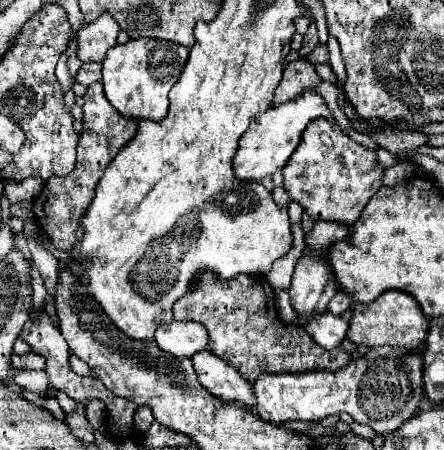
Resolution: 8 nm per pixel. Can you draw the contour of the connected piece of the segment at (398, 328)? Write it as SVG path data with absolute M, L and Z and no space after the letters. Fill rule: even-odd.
M386 291L380 295L374 303L352 305L354 317L350 321L348 339L356 345L390 345L390 347L402 347L408 351L424 351L426 349L426 335L428 335L428 317L422 315L422 309L418 307L418 301L412 295L404 295L404 291Z

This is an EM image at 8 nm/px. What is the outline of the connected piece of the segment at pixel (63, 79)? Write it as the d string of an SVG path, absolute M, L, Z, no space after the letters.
M66 52L62 53L62 57L60 57L58 65L56 65L56 77L58 77L64 93L66 93L68 87L72 87L72 83L74 83L74 79L72 79L72 75L70 75L70 71L68 71L68 65L66 65Z

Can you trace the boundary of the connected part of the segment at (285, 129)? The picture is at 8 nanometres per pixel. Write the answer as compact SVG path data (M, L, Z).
M306 91L300 97L296 97L288 103L282 103L278 107L270 107L266 113L258 115L238 143L238 151L232 159L234 175L242 181L262 181L264 177L274 175L278 169L282 169L286 165L290 155L296 151L296 147L300 143L300 135L306 129L306 125L318 117L326 117L330 123L334 123L322 97L312 91Z

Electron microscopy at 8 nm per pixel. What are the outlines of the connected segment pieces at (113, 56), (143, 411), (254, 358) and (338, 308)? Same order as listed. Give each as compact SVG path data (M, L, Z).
M130 39L124 45L114 45L106 53L102 83L106 99L128 119L162 121L168 115L168 93L180 79L188 61L188 49L178 43L160 39Z
M138 407L136 409L136 415L134 415L134 429L136 431L144 433L152 425L152 421L154 421L154 415L152 415L150 407Z
M202 273L196 277L196 287L182 299L174 303L174 319L178 321L198 321L202 323L210 333L210 351L218 355L220 359L228 361L232 367L238 369L238 373L254 383L260 373L300 373L300 371L338 371L344 365L352 361L350 353L346 353L342 347L326 351L306 333L304 327L284 327L274 311L274 293L268 281L260 275L238 275L230 281L220 281L212 273Z
M336 293L334 295L334 299L330 301L330 305L328 305L328 311L332 313L332 315L342 315L346 309L350 307L350 299L348 299L348 295L342 295L342 293Z

